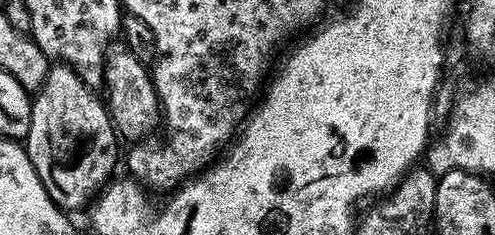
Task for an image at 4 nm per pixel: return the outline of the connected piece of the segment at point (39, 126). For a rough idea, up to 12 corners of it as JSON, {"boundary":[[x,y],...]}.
{"boundary":[[52,64],[26,149],[65,212],[117,173],[105,99]]}

